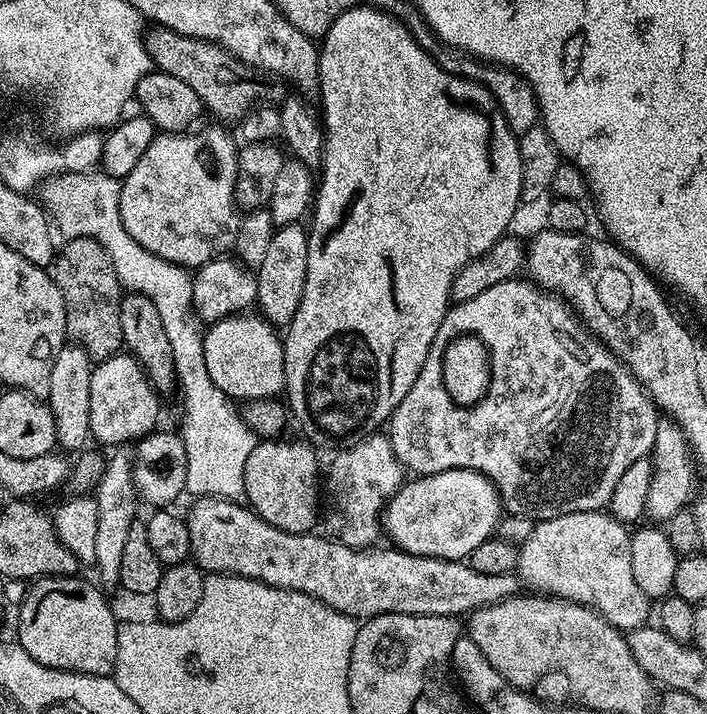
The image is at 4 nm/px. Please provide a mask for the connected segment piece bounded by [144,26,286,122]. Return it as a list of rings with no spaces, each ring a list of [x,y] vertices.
[[[152,26],[147,29],[144,45],[159,71],[178,78],[178,82],[186,82],[186,86],[194,90],[201,105],[207,111],[209,108],[220,120],[239,122],[261,102],[268,106],[279,106],[286,99],[285,85],[279,79],[269,79],[249,64],[242,63],[237,56],[231,56],[225,48],[219,48],[208,40],[179,36],[169,28]]]

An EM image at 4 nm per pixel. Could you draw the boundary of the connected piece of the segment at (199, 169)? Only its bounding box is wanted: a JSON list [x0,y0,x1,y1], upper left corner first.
[120,131,242,270]

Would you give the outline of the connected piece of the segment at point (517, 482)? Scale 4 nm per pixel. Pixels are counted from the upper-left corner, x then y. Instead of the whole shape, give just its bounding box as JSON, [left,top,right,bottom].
[386,278,658,522]

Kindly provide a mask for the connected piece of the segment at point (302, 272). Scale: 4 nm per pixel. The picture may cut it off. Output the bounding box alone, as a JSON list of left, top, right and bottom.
[256,223,308,329]

